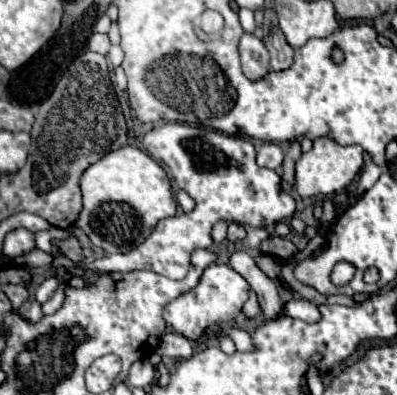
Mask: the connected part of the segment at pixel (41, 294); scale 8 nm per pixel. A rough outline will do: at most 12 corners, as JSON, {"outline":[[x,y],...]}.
{"outline":[[54,276],[42,282],[34,296],[38,304],[44,304],[50,300],[56,282]]}

